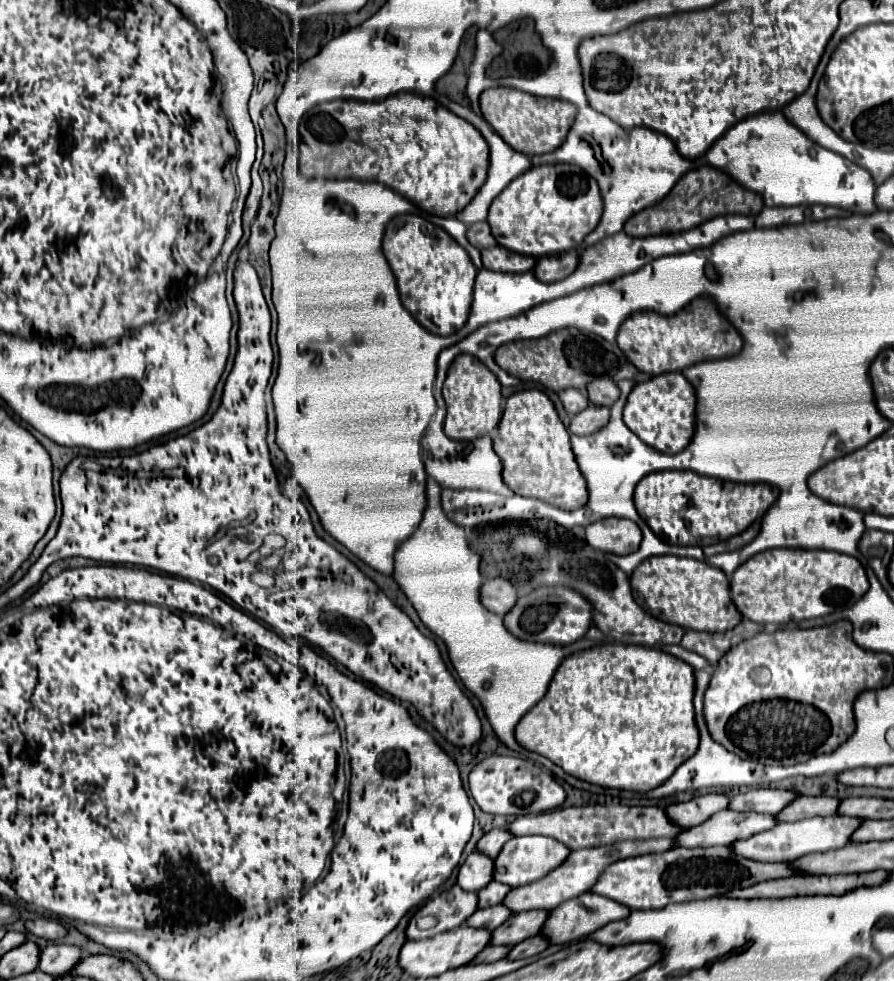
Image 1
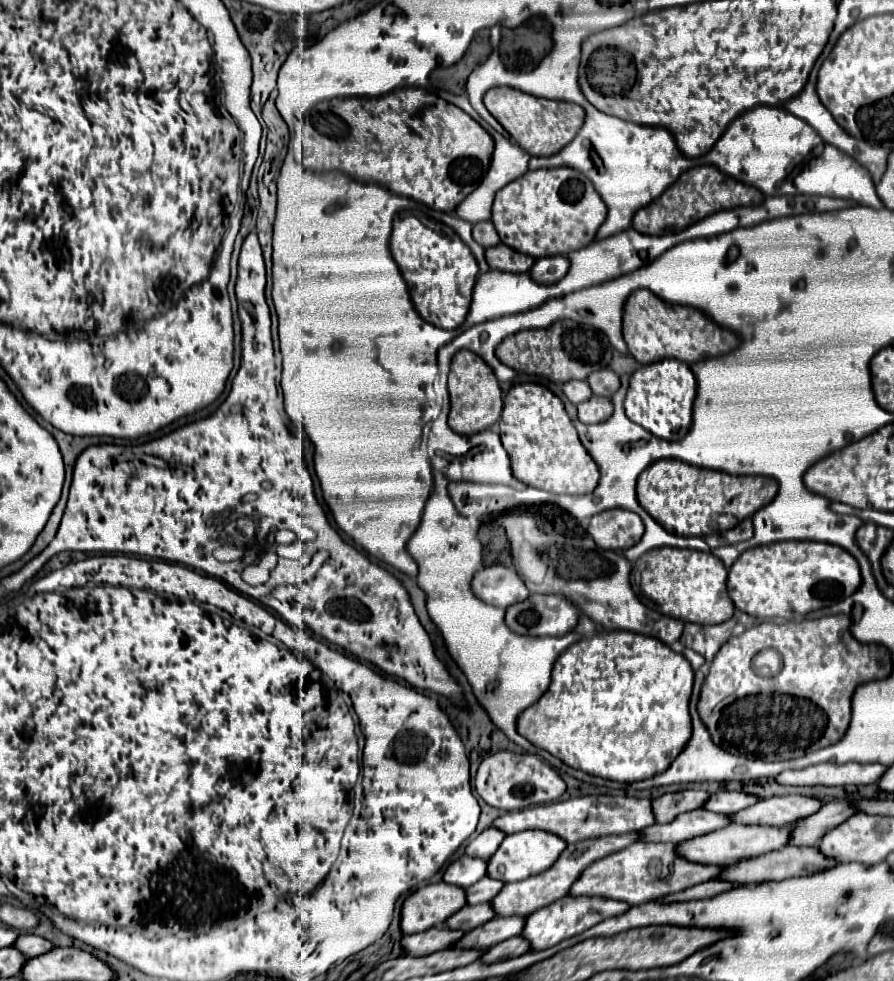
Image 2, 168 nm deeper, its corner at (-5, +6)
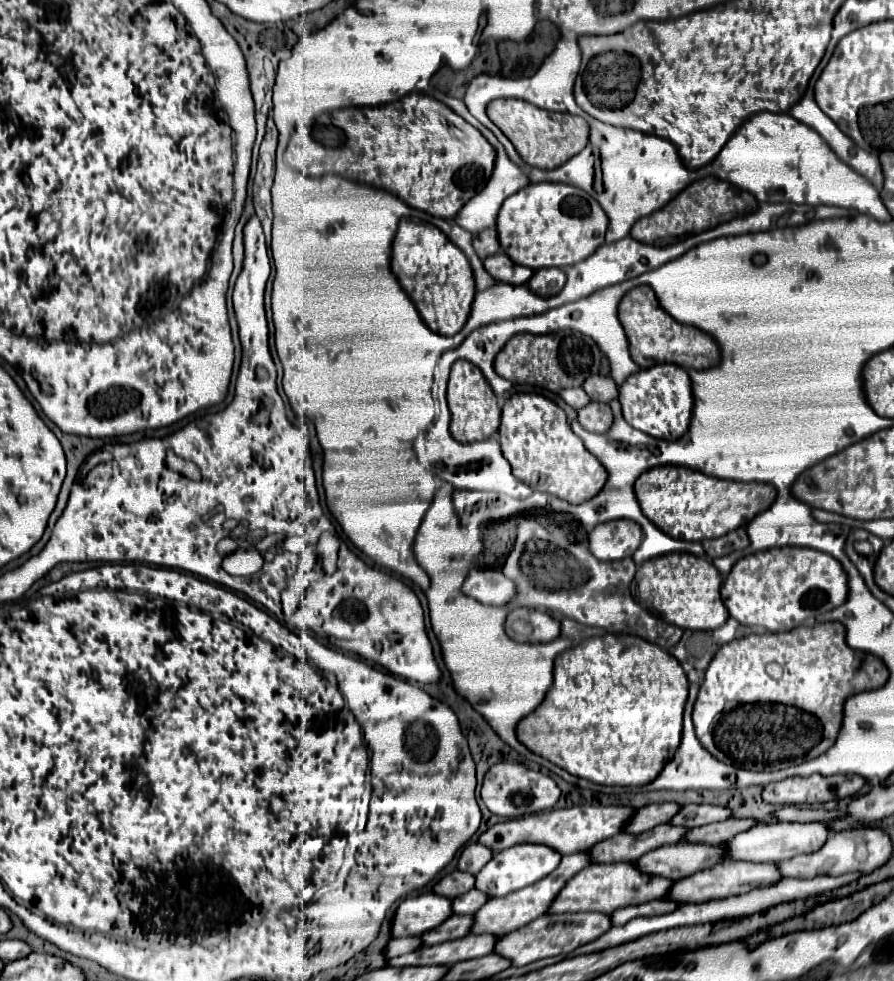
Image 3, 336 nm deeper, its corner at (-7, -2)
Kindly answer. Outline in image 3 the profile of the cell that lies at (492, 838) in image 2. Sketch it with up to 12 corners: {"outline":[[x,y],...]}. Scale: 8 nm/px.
{"outline":[[481,843],[463,849],[457,867],[477,875],[493,853]]}

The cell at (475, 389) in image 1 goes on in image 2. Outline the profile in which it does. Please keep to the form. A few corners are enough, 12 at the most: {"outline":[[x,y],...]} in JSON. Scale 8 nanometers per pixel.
{"outline":[[475,353],[451,361],[449,427],[479,433],[501,419],[503,393]]}

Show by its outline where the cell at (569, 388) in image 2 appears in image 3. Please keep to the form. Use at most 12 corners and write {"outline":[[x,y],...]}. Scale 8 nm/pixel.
{"outline":[[563,389],[561,399],[573,409],[585,407],[591,399],[581,389]]}

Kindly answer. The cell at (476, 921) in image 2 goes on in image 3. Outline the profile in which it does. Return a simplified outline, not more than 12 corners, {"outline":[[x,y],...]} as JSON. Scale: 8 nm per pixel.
{"outline":[[451,915],[423,933],[423,945],[461,939],[471,931],[473,915]]}

